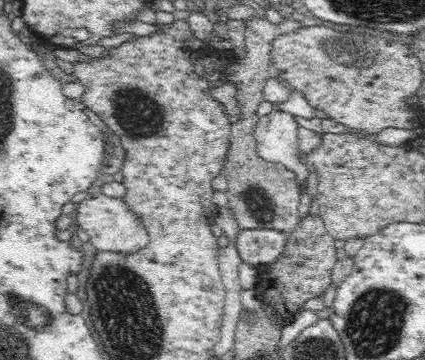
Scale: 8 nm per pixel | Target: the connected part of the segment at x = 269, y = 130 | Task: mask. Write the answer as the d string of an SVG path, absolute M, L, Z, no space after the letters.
M273 110L266 116L256 118L252 137L257 156L267 162L280 164L296 174L300 187L309 172L300 160L298 128L295 116Z

